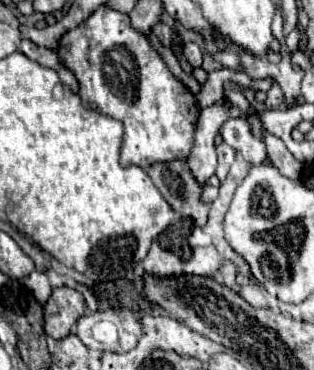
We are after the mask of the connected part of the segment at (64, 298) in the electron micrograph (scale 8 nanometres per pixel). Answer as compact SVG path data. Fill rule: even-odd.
M55 288L45 304L45 334L61 340L71 334L75 322L85 314L85 300L73 288Z

